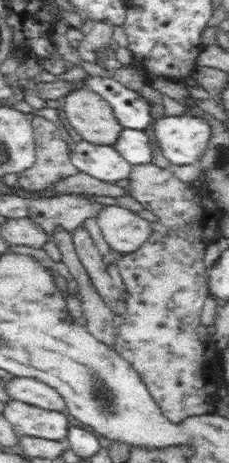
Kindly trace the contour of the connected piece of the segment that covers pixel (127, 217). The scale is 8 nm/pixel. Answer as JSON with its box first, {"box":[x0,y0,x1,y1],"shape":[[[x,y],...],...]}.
{"box":[97,204,157,254],"shape":[[[118,204],[105,207],[97,222],[105,242],[122,254],[137,252],[157,232],[153,222]]]}

